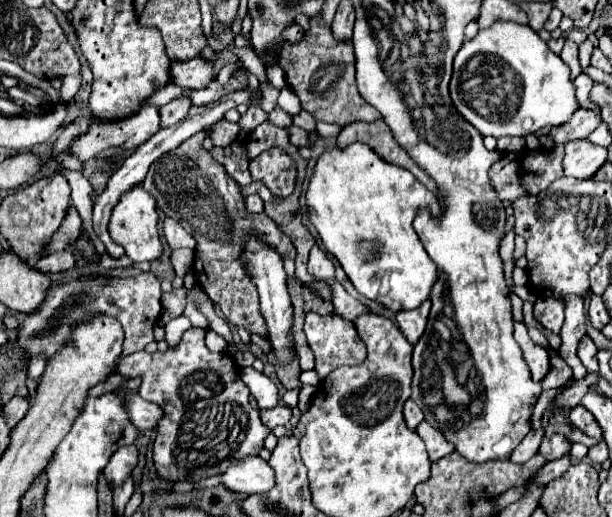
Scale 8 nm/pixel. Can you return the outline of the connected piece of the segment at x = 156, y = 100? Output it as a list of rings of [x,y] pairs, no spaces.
[[[168,84],[164,88],[158,88],[152,96],[148,96],[148,100],[144,100],[144,104],[150,104],[150,106],[160,108],[160,106],[168,104],[170,100],[174,100],[176,96],[182,96],[182,94],[186,94],[186,88],[180,90],[180,88],[172,88],[172,84]]]

